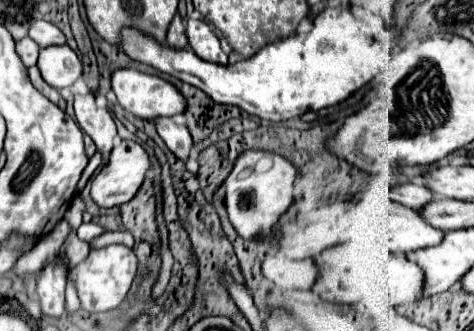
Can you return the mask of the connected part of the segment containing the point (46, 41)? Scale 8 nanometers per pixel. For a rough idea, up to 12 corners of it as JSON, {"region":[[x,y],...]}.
{"region":[[43,20],[29,28],[39,46],[63,46],[65,34]]}

